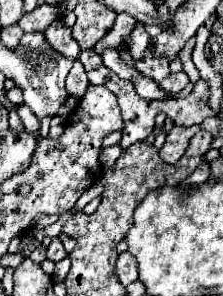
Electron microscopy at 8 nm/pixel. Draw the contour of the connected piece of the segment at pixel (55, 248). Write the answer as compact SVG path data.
M52 237L52 243L48 245L48 259L52 259L52 261L60 261L62 257L66 257L66 251L64 251L60 239L58 239L58 237Z

